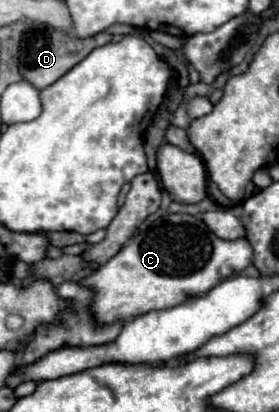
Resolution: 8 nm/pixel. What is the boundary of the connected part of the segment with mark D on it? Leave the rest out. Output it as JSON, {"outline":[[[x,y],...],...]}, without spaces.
{"outline":[[[32,24],[22,40],[20,46],[20,72],[22,78],[28,80],[30,84],[34,84],[38,90],[44,90],[46,86],[54,84],[58,78],[62,78],[70,68],[74,68],[80,60],[84,60],[94,48],[104,46],[112,40],[112,34],[108,32],[100,32],[92,38],[86,40],[78,40],[78,38],[70,38],[68,34],[56,30],[56,28],[48,28],[40,26],[40,24]]]}

